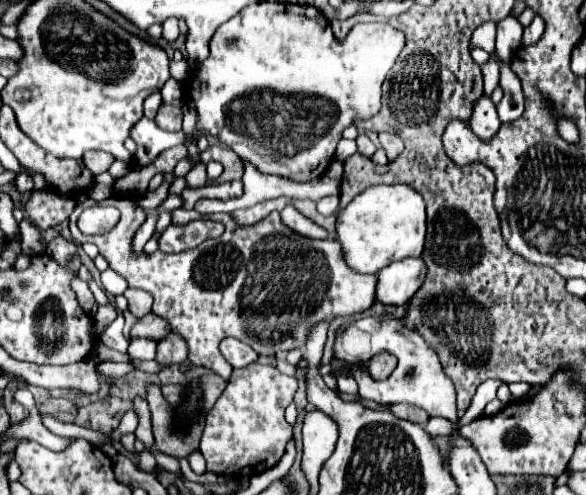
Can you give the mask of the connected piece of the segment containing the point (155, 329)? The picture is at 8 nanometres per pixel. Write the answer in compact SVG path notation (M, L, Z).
M150 312L132 328L131 339L148 337L159 341L166 337L169 331L166 320Z

